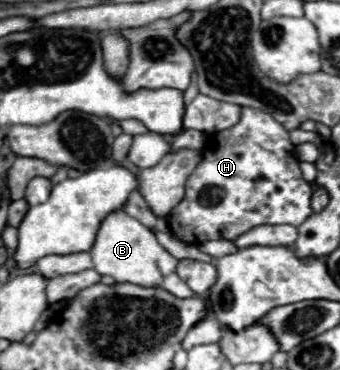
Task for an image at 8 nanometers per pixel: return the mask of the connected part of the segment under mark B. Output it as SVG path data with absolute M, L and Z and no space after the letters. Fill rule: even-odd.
M123 210L111 212L95 238L95 244L91 248L93 264L99 274L111 276L115 282L131 282L139 286L161 286L163 278L175 272L179 260L173 258L155 238L155 232L149 230L139 220L127 216Z

